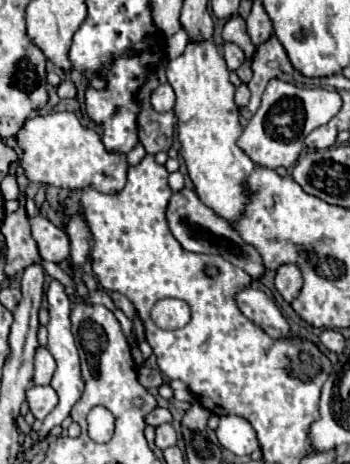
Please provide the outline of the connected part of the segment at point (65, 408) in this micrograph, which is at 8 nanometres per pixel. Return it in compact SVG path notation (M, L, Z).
M52 280L46 292L46 300L48 300L48 312L50 312L50 322L48 322L48 350L56 360L56 372L54 378L50 382L50 386L54 388L54 392L58 394L58 406L44 418L42 422L42 430L38 432L40 438L48 436L48 430L52 430L56 424L60 424L64 418L70 416L72 406L80 400L82 390L84 390L84 382L80 378L80 358L78 358L78 350L76 350L76 342L74 336L70 332L70 310L72 310L72 300L66 294L64 286L58 280Z

